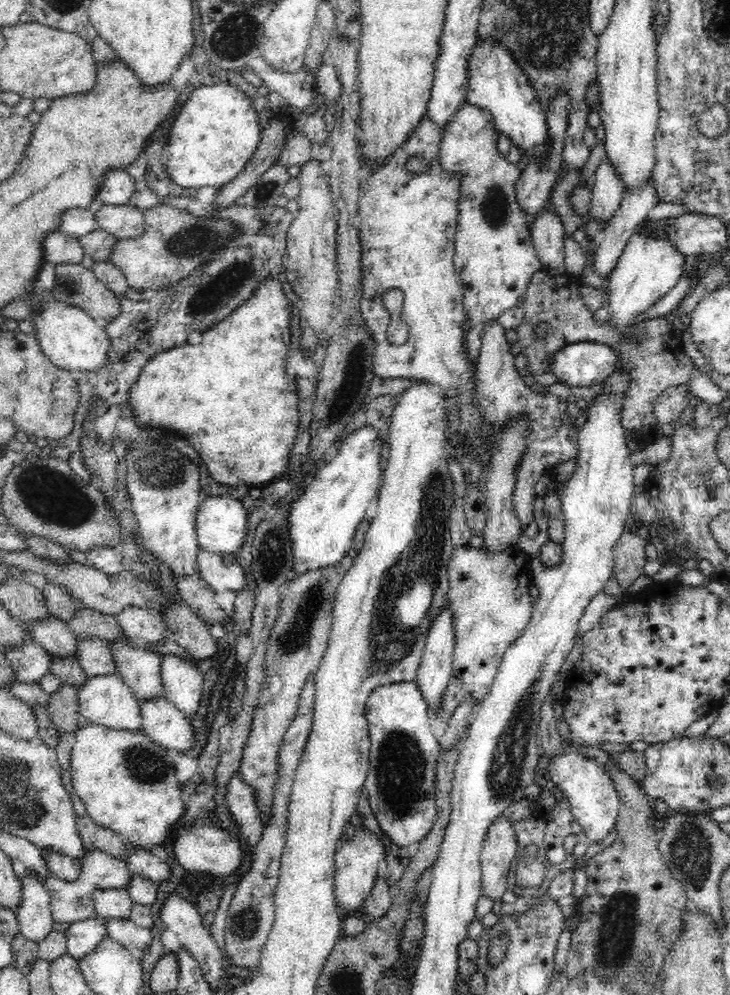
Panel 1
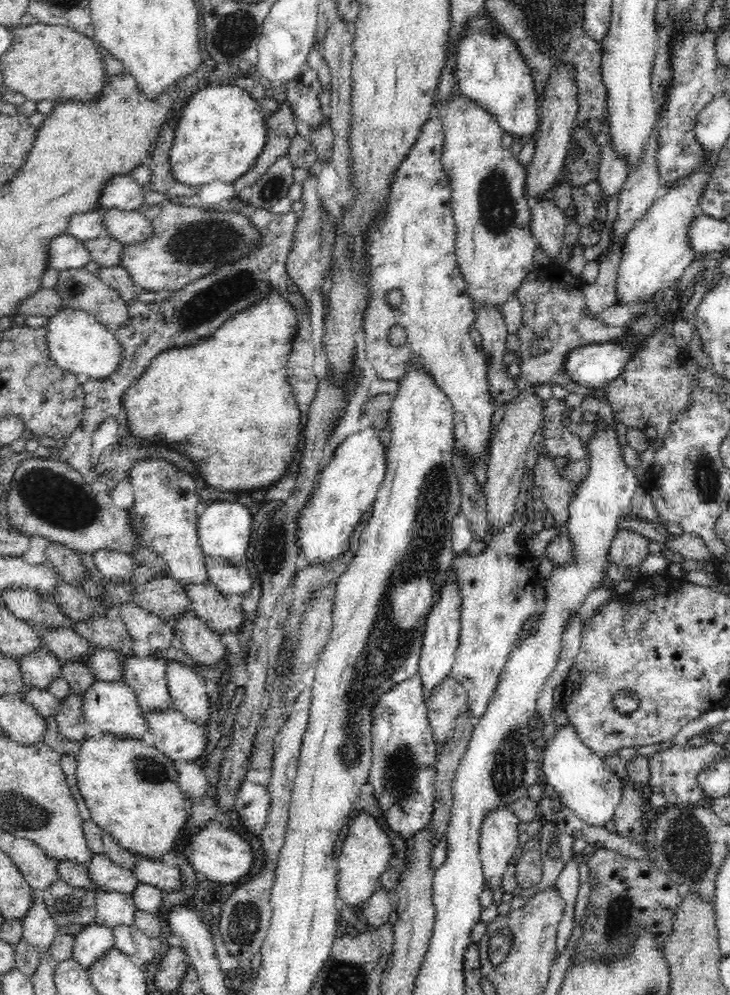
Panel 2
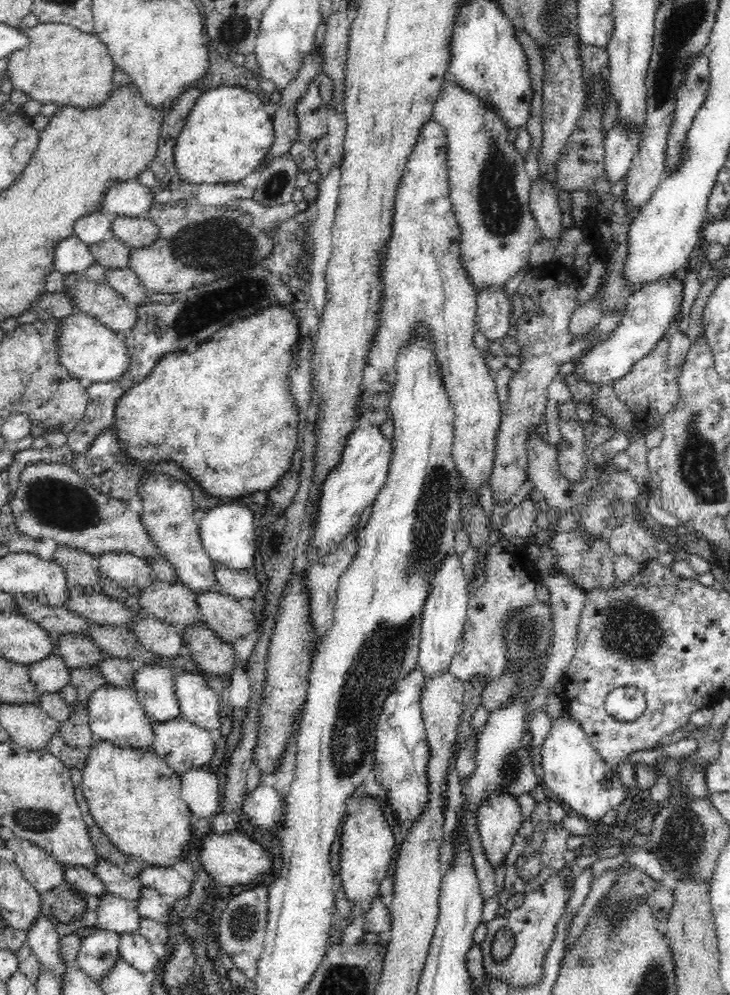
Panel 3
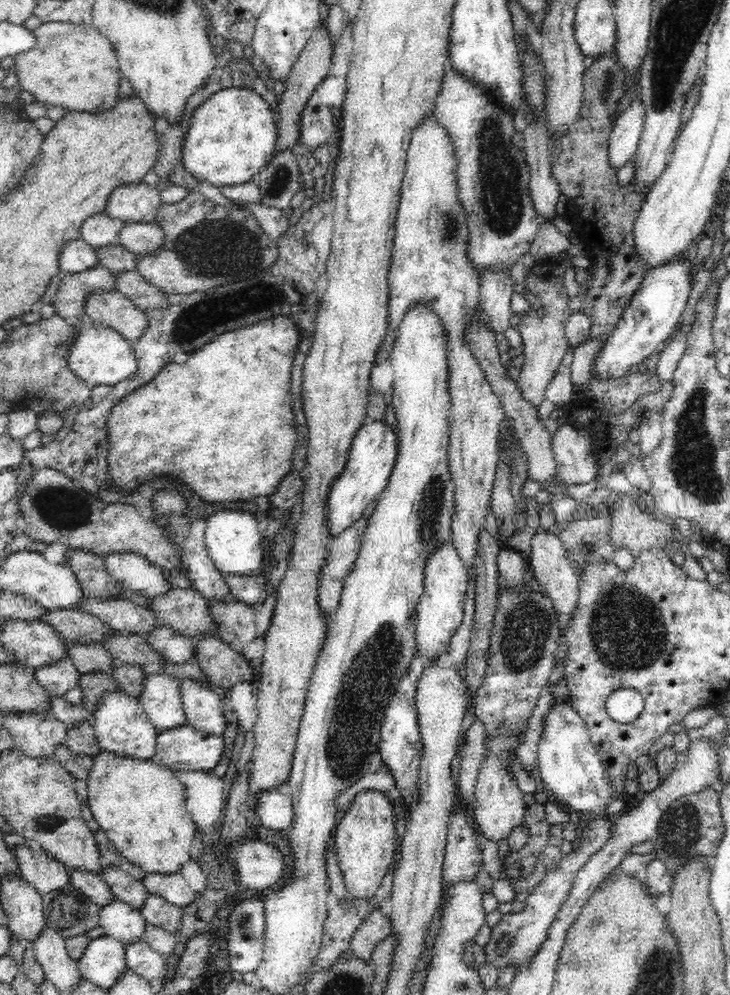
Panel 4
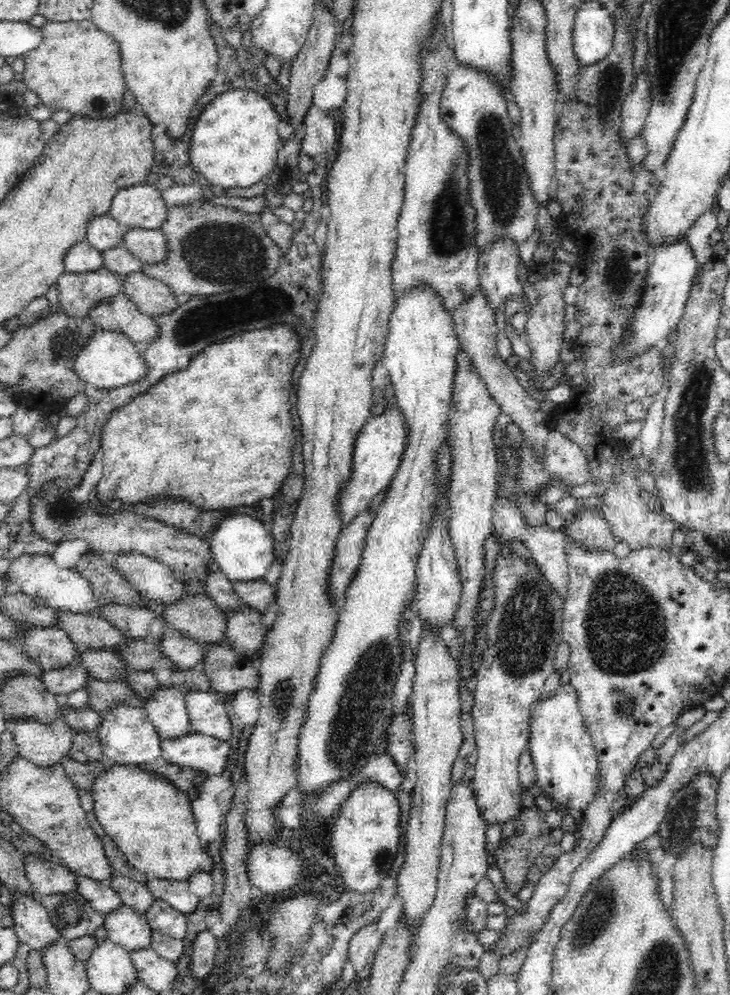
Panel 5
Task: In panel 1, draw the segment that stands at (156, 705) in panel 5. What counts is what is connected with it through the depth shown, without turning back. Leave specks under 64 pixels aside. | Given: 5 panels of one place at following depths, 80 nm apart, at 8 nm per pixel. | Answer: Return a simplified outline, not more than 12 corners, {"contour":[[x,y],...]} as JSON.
{"contour":[[107,644],[116,674],[145,701],[163,696],[161,656]]}

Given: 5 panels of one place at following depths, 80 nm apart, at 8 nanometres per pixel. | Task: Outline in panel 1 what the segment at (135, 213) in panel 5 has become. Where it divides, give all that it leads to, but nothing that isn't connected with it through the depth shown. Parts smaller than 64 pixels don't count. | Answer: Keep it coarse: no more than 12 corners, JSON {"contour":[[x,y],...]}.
{"contour":[[125,170],[106,172],[88,208],[134,204],[135,178]]}

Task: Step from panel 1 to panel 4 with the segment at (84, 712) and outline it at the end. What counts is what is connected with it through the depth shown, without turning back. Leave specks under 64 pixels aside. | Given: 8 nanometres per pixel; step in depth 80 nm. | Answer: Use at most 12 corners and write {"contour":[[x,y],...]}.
{"contour":[[104,693],[93,710],[101,750],[149,761],[158,732],[139,697]]}

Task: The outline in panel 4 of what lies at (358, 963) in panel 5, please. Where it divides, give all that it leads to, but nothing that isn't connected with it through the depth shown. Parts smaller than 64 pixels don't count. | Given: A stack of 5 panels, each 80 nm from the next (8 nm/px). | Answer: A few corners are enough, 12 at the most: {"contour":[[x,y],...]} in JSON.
{"contour":[[378,908],[351,938],[349,950],[367,963],[378,942],[392,933]]}

